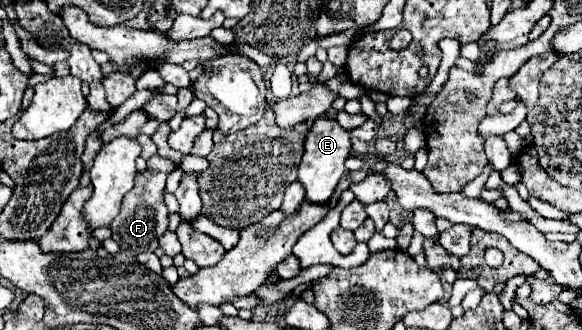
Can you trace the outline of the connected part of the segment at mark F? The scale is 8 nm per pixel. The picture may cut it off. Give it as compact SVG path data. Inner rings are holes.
M151 157L147 161L147 169L135 177L135 187L123 197L121 211L111 223L113 231L113 241L119 243L121 251L155 251L159 245L159 235L165 233L167 229L167 207L163 203L163 189L165 189L165 179L167 173L173 171L177 165L169 159L163 157Z

